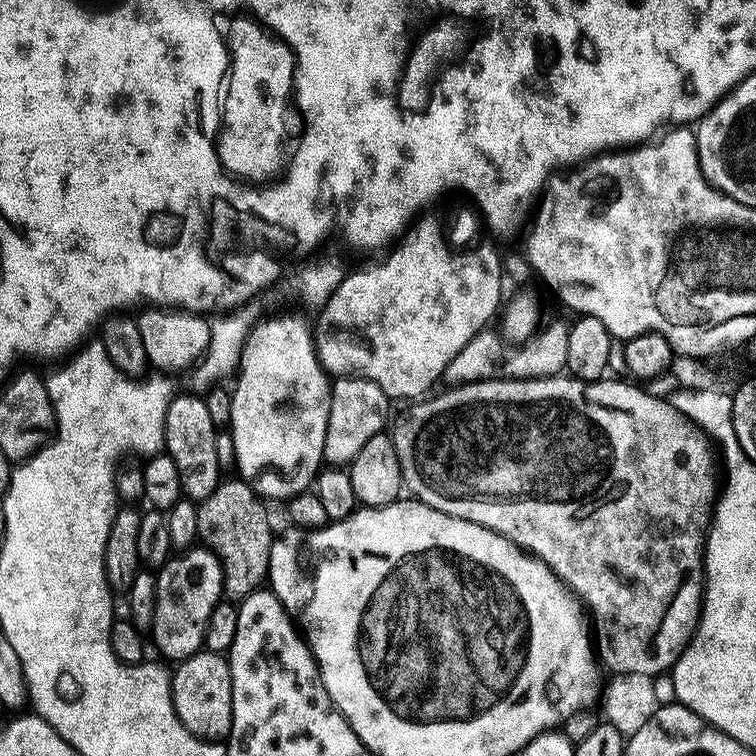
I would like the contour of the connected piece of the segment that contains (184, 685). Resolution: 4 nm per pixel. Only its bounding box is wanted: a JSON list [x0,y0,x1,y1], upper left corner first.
[170,650,232,741]

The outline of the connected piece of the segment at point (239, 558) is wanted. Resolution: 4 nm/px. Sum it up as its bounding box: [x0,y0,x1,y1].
[197,478,274,602]

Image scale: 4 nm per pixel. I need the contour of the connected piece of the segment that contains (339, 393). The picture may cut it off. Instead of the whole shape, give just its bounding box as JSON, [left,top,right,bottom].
[324,376,390,466]

